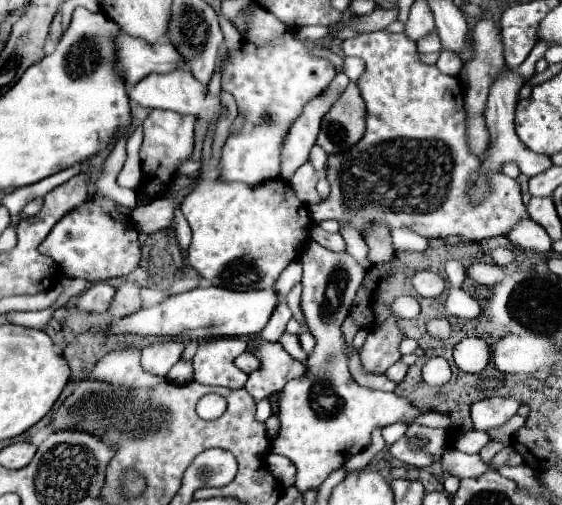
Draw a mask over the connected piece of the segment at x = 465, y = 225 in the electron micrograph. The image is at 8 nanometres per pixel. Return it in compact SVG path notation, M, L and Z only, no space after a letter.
M374 31L374 33L362 33L358 37L352 37L352 39L344 39L342 41L342 51L344 55L352 55L352 57L360 57L364 63L366 63L366 69L364 73L360 75L360 79L356 81L358 89L360 89L360 95L366 103L366 133L364 137L352 145L348 149L348 155L346 151L342 151L340 155L334 153L334 155L328 155L328 163L326 163L326 179L330 183L330 195L324 203L320 205L310 205L310 217L314 223L320 223L324 219L334 219L338 221L342 227L344 225L350 225L354 227L356 231L360 231L360 235L366 235L370 231L370 225L386 225L388 229L398 229L398 227L408 227L412 231L416 231L418 235L426 237L426 239L440 239L440 237L450 237L450 235L458 235L462 237L462 241L482 241L482 239L488 239L488 237L496 237L496 235L508 235L512 231L512 227L526 219L528 213L526 213L526 207L522 203L522 195L520 195L520 185L517 181L506 176L503 173L496 173L496 175L490 175L490 183L492 183L492 193L480 203L480 205L472 205L468 201L468 189L466 189L466 181L470 177L470 173L474 173L480 165L478 157L472 155L470 147L468 147L468 137L466 137L466 113L464 113L464 89L460 85L460 79L458 77L452 77L452 75L444 75L438 71L436 65L426 65L420 61L418 57L418 49L416 49L416 43L410 41L408 37L404 37L404 33L386 33L386 31Z

